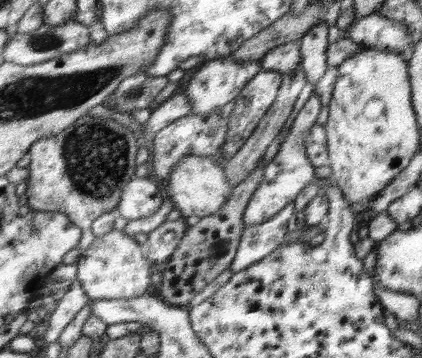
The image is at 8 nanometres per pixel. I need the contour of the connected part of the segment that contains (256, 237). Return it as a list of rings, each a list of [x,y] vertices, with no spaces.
[[[291,201],[289,205],[286,205],[263,225],[258,224],[245,229],[234,259],[229,265],[233,275],[266,259],[267,256],[273,255],[277,249],[282,247],[287,224],[293,214],[294,201]]]

